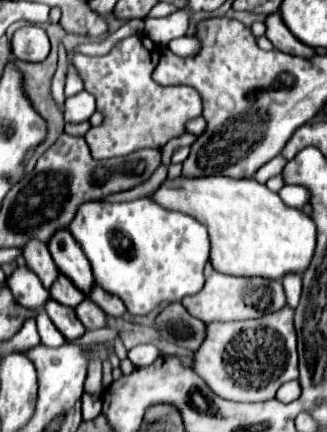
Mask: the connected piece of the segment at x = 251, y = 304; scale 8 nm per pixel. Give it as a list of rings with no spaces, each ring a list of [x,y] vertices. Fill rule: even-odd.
[[[205,265],[205,287],[183,299],[185,309],[201,319],[203,323],[213,321],[243,321],[243,319],[259,319],[267,315],[269,311],[279,311],[287,305],[283,285],[279,281],[267,281],[267,279],[245,279],[245,277],[233,277],[219,271],[213,271],[213,265]]]

